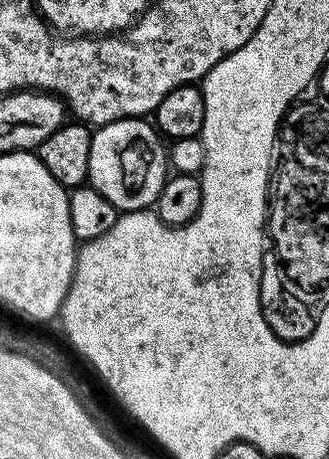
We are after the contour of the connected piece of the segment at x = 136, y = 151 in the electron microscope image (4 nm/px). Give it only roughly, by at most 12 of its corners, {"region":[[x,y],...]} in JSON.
{"region":[[148,118],[93,131],[88,186],[114,212],[144,211],[170,174]]}

